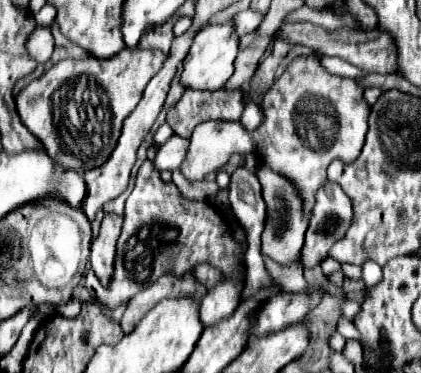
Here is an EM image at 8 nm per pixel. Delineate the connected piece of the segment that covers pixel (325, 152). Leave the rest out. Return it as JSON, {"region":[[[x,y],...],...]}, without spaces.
{"region":[[[315,56],[293,58],[265,94],[263,108],[265,122],[255,130],[257,156],[297,188],[303,200],[303,216],[311,220],[315,194],[327,182],[327,166],[331,160],[341,158],[353,162],[361,154],[371,110],[363,100],[363,88],[353,78],[329,74],[319,66]]]}

